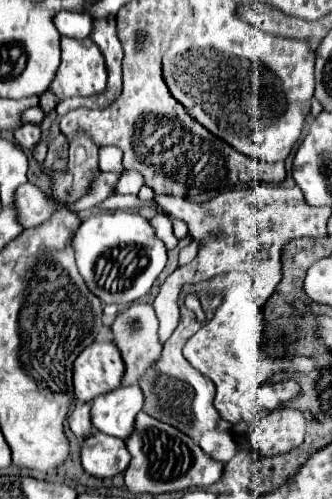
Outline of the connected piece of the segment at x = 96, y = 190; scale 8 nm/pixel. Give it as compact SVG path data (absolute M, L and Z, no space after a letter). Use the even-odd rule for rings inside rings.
M101 172L90 185L88 193L73 205L64 204L70 210L79 212L103 202L111 195L117 185L119 175L114 172Z

